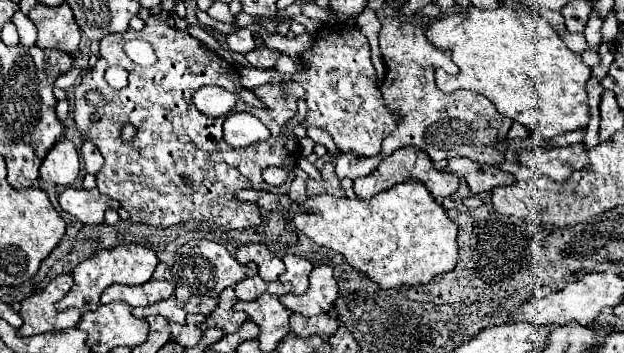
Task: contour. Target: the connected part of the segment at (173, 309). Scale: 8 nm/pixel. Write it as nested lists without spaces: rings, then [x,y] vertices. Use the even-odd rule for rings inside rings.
[[[171,296],[167,300],[161,300],[159,304],[145,306],[145,308],[133,308],[133,316],[137,316],[137,318],[147,318],[151,314],[159,314],[159,316],[171,320],[171,322],[185,324],[185,310],[179,306],[175,296]]]

